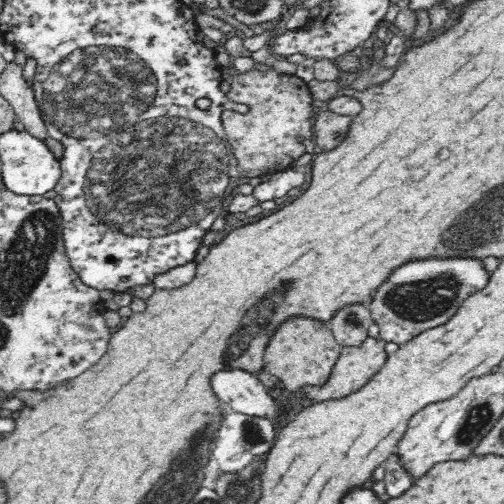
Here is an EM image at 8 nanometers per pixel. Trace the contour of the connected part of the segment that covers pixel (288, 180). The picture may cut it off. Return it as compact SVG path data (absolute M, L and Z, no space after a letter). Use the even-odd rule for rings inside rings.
M286 168L272 174L267 182L261 182L253 188L253 195L259 202L276 200L297 192L302 184L306 184L304 174L296 169Z

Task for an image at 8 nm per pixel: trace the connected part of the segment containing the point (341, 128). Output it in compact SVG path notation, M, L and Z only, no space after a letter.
M315 108L314 144L317 151L329 151L336 148L350 132L353 117L336 114L330 110Z

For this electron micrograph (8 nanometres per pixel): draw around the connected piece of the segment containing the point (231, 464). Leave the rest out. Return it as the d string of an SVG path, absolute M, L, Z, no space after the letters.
M237 412L228 414L222 421L213 447L214 458L220 467L220 474L232 473L235 475L255 462L256 456L264 458L277 440L278 428L279 426L274 422L264 418L247 417Z

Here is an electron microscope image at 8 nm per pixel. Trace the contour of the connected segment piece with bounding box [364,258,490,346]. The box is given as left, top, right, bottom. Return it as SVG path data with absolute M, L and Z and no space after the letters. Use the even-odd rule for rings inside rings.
M430 258L426 262L410 262L410 266L402 266L402 270L397 270L390 276L389 280L374 294L371 304L364 306L369 308L371 317L378 324L381 337L386 342L395 342L401 346L422 332L436 329L437 326L448 322L460 309L462 302L486 286L489 276L483 262L476 258L450 258L448 260Z

